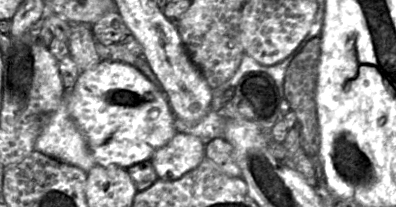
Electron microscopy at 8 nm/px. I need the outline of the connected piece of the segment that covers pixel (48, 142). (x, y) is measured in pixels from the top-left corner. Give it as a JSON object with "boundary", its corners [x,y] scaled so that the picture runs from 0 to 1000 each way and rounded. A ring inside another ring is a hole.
{"boundary":[[[167,459],[91,671],[86,720],[215,831],[245,797],[212,652],[172,541]]]}

